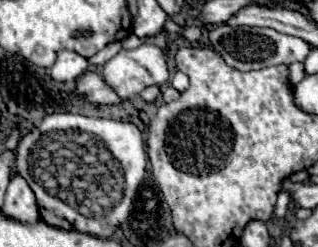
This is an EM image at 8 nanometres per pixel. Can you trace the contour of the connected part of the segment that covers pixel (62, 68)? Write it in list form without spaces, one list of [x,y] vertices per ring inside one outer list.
[[[61,50],[51,68],[51,76],[57,82],[71,82],[77,80],[85,70],[87,70],[87,60],[83,56],[71,50]]]

